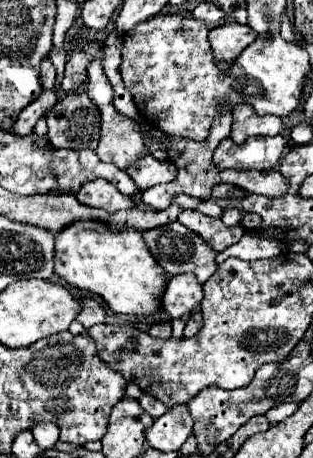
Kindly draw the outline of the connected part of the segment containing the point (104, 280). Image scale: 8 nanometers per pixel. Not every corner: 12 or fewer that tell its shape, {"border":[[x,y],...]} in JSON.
{"border":[[56,233],[54,271],[114,313],[156,315],[168,275],[142,233]]}

